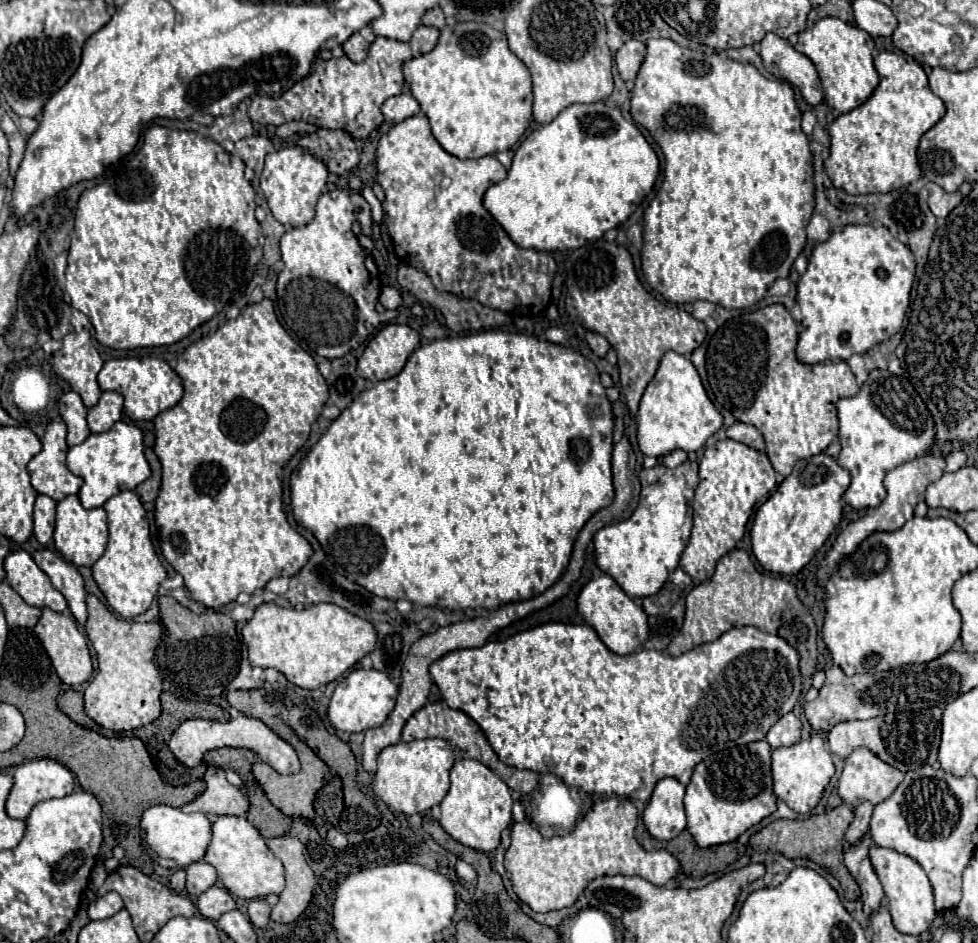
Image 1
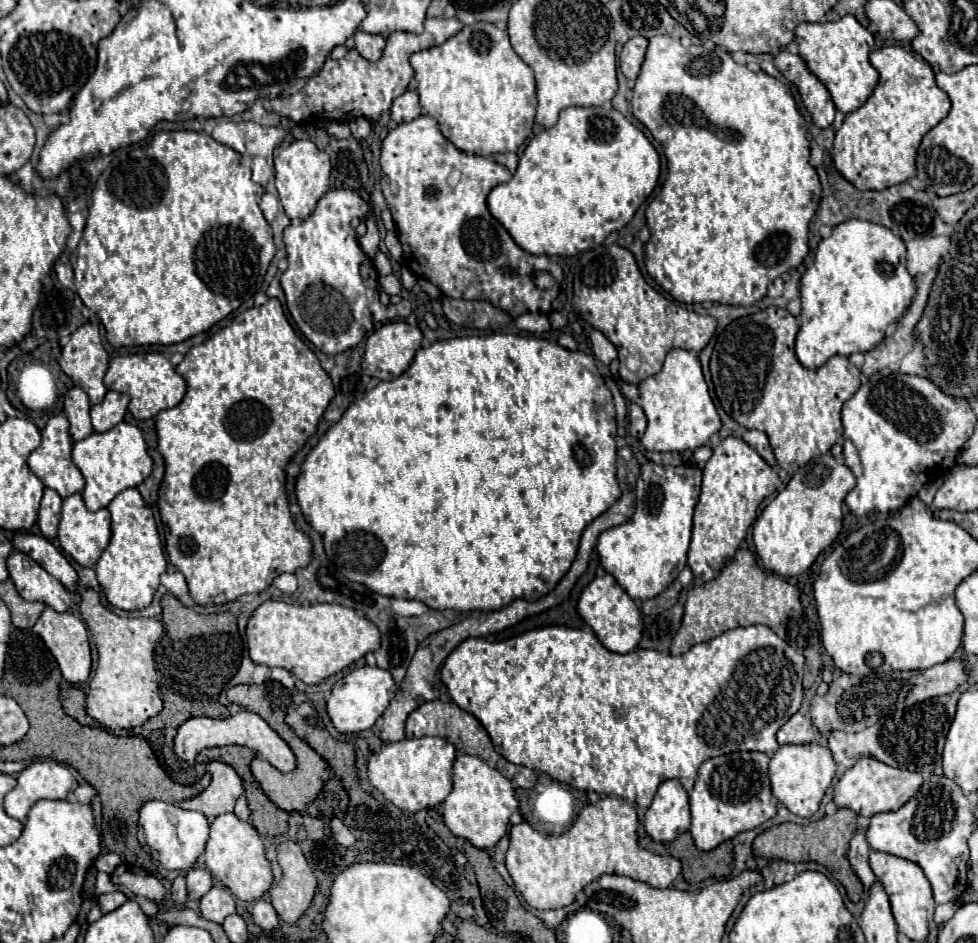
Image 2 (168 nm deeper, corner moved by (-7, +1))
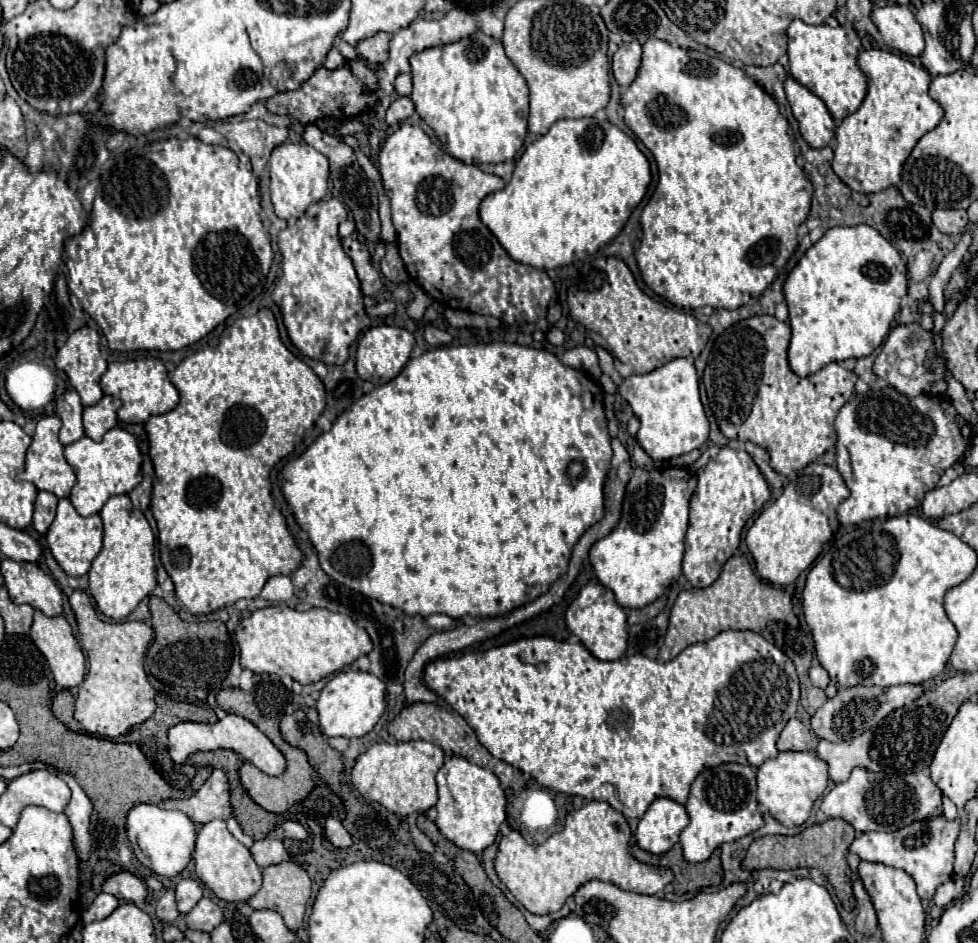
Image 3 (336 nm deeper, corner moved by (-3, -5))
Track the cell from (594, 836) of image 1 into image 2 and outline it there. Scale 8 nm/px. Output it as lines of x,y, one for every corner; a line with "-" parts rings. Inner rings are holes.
602,797
596,805
584,807
574,825
562,835
540,833
522,821
520,825
510,827
506,869
516,889
534,909
558,909
570,905
578,891
604,873
624,875
656,889
670,887
682,869
680,861
640,849
636,829
638,817
634,807
618,797

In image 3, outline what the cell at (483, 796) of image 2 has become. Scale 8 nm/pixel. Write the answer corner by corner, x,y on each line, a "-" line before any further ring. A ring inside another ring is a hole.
448,757
436,775
436,783
436,825
440,833
460,849
482,853
496,841
500,825
506,821
506,795
500,787
498,777
492,771
482,769
462,757

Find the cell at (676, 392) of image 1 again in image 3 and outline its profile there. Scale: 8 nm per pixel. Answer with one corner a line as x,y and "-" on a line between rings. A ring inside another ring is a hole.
672,359
670,363
654,369
646,375
632,375
622,379
618,393
628,401
632,411
640,417
640,429
636,433
640,447
652,459
672,459
692,449
700,449
708,441
710,423
700,401
698,375
690,359

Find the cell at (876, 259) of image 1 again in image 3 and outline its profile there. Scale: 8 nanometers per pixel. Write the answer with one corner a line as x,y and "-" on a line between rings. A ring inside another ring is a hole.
868,225
828,229
824,237
804,253
784,283
792,329
788,349
790,369
798,377
810,377
832,361
840,363
850,357
870,355
890,333
894,315
900,311
900,301
906,295
906,283
906,267
900,253
876,229

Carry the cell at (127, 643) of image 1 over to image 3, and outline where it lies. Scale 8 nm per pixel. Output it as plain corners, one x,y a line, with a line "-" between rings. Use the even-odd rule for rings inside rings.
74,591
68,601
76,615
80,643
88,657
88,675
80,685
74,717
88,733
116,739
154,715
156,689
148,683
148,675
144,670
144,655
148,643
154,639
154,631
142,621
102,621
84,591

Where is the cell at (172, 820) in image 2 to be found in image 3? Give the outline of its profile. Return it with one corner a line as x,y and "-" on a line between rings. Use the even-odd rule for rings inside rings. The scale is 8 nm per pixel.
140,803
128,813
126,821
128,839
136,839
142,853
150,859
150,869
162,877
176,877
190,863
196,841
196,825
182,811
168,811
160,805

